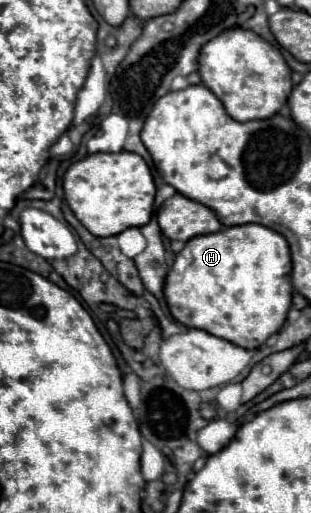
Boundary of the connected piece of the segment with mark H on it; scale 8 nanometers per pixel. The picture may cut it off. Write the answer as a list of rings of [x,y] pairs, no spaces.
[[[242,224],[188,240],[166,276],[164,294],[170,314],[182,326],[198,326],[198,330],[226,338],[236,346],[256,348],[276,334],[288,316],[292,306],[290,270],[290,250],[282,234],[260,224]]]

